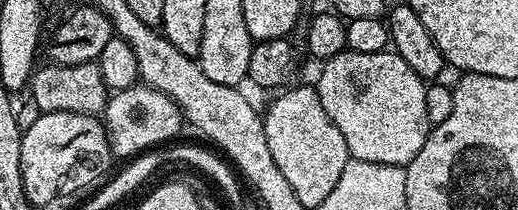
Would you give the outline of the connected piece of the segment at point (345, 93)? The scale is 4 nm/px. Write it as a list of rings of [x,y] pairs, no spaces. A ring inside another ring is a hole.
[[[347,48],[333,58],[324,59],[322,66],[325,67],[315,81],[315,89],[327,116],[331,116],[335,128],[343,132],[343,140],[347,140],[350,159],[406,167],[419,156],[419,148],[423,148],[431,129],[425,90],[427,82],[411,72],[407,60],[389,48],[379,52],[355,52]]]

